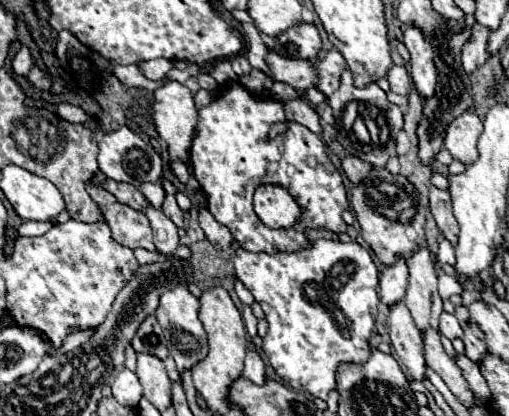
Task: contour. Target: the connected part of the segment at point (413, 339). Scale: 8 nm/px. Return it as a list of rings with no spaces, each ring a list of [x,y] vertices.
[[[403,301],[393,303],[387,315],[387,327],[391,335],[391,345],[401,359],[401,363],[409,369],[411,377],[421,381],[425,377],[425,357],[423,357],[423,341],[421,333],[405,307]]]

